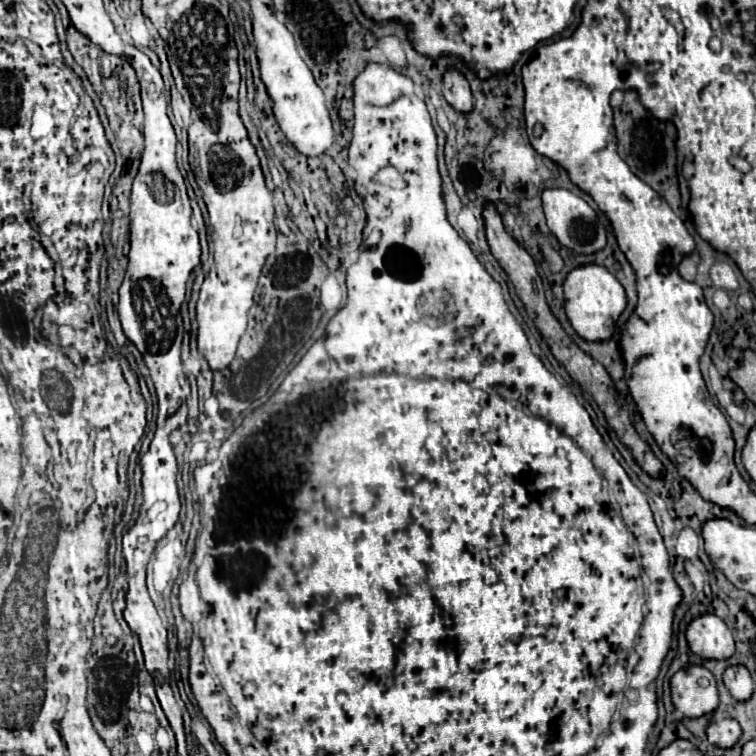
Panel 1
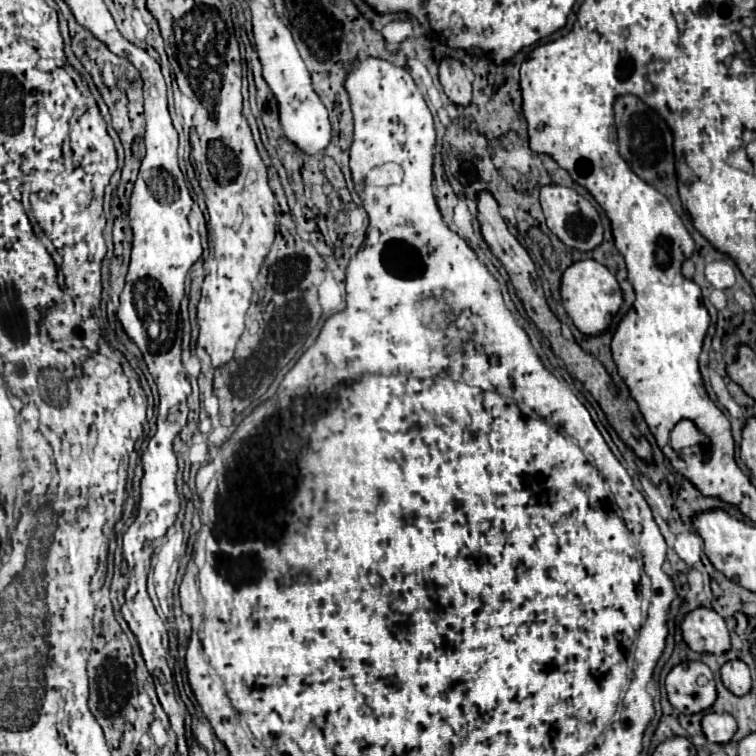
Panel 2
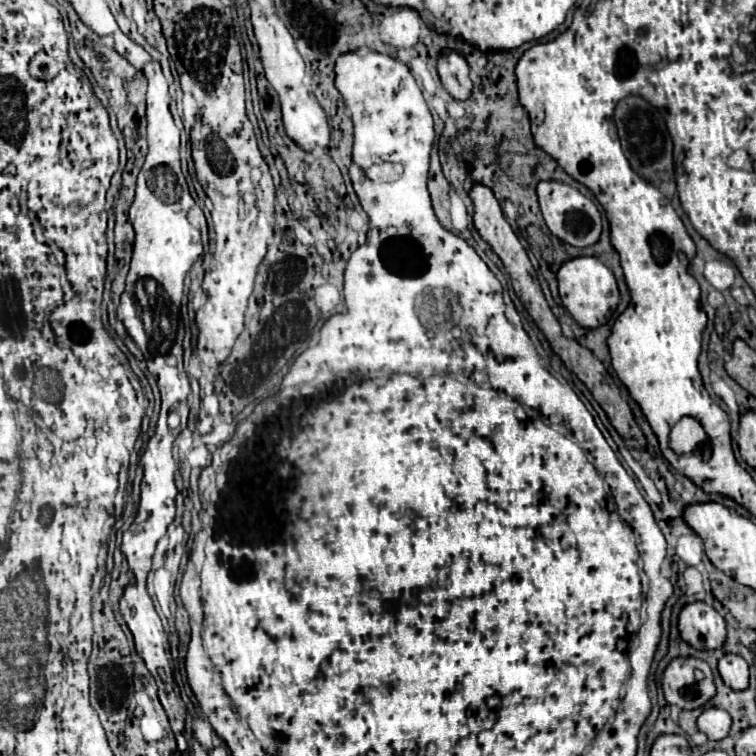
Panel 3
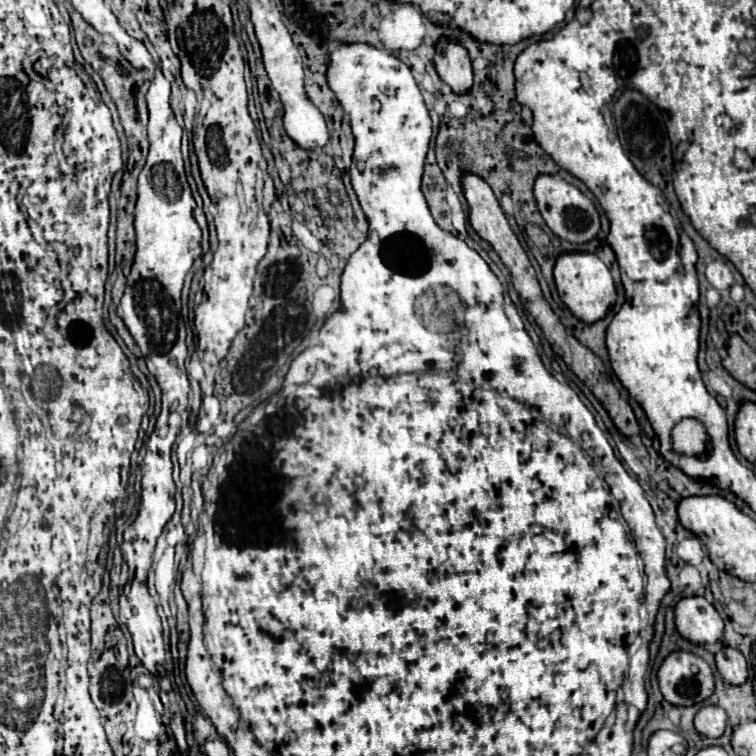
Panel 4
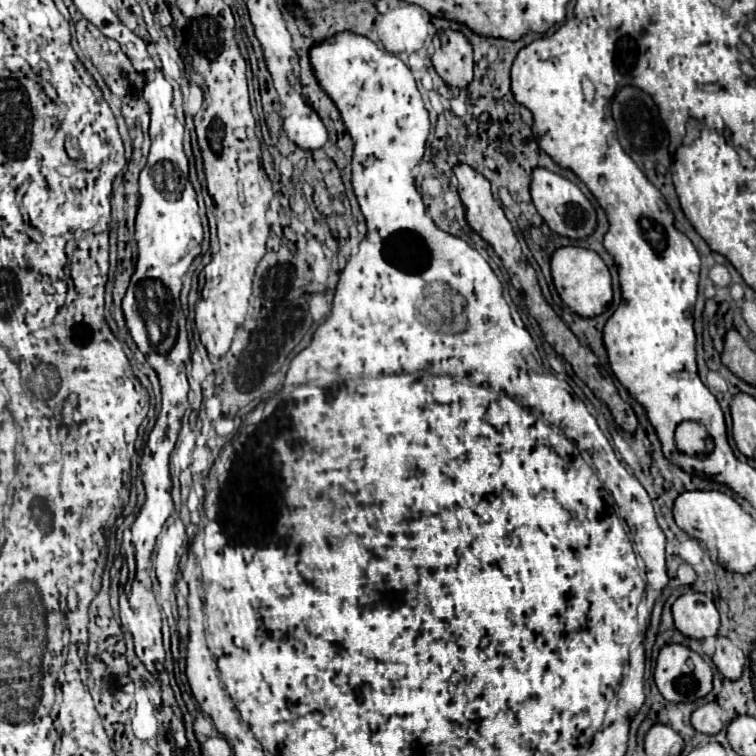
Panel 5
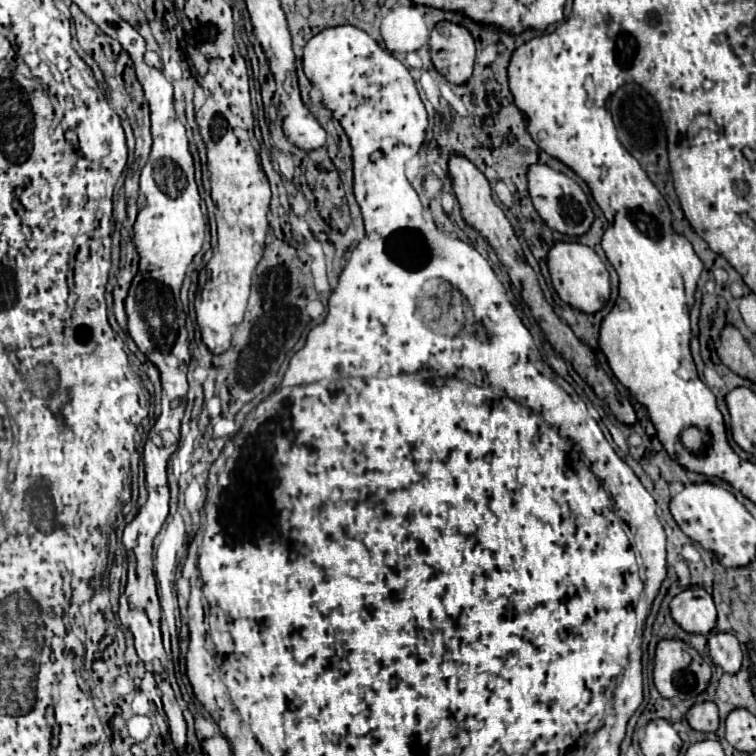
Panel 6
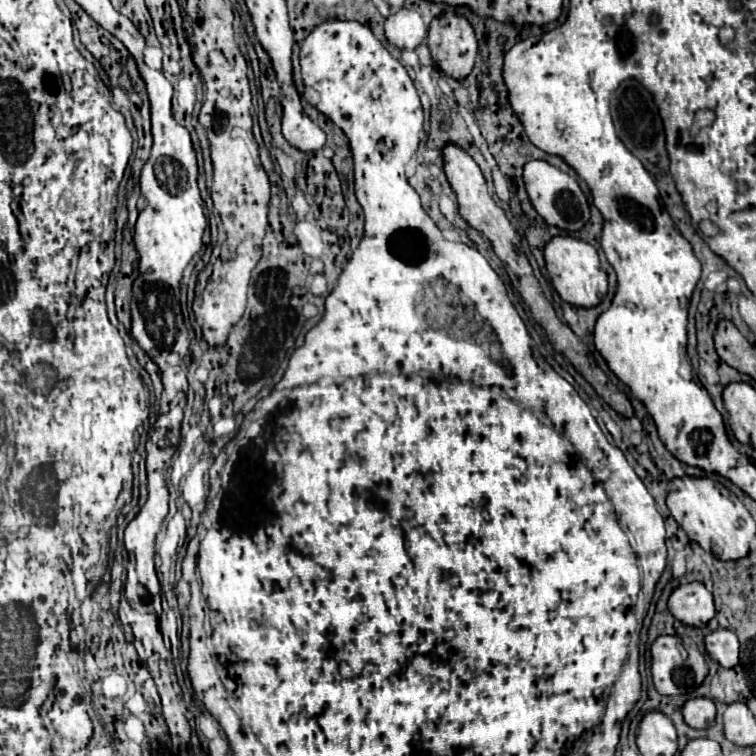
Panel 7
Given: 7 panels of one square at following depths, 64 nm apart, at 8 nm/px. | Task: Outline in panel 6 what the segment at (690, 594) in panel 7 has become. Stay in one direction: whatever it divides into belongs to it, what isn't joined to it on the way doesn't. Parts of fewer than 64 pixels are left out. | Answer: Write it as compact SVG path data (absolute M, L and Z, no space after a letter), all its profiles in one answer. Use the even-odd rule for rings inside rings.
M688 588L680 592L672 604L672 618L690 634L710 634L716 626L716 606L706 590Z

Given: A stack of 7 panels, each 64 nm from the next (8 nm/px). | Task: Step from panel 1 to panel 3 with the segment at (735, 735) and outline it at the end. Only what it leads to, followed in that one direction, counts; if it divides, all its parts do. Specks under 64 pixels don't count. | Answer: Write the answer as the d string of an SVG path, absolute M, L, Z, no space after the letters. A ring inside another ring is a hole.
M708 708L698 718L700 732L704 732L710 740L726 738L730 732L730 726L732 726L732 718L728 716L728 712L724 712L720 708Z

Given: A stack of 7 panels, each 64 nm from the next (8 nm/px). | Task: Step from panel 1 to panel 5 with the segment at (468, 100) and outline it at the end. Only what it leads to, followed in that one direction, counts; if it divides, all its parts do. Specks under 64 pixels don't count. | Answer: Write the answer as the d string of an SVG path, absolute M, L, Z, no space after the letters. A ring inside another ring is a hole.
M442 30L434 36L432 64L438 76L452 88L466 88L472 82L472 46L456 30Z

